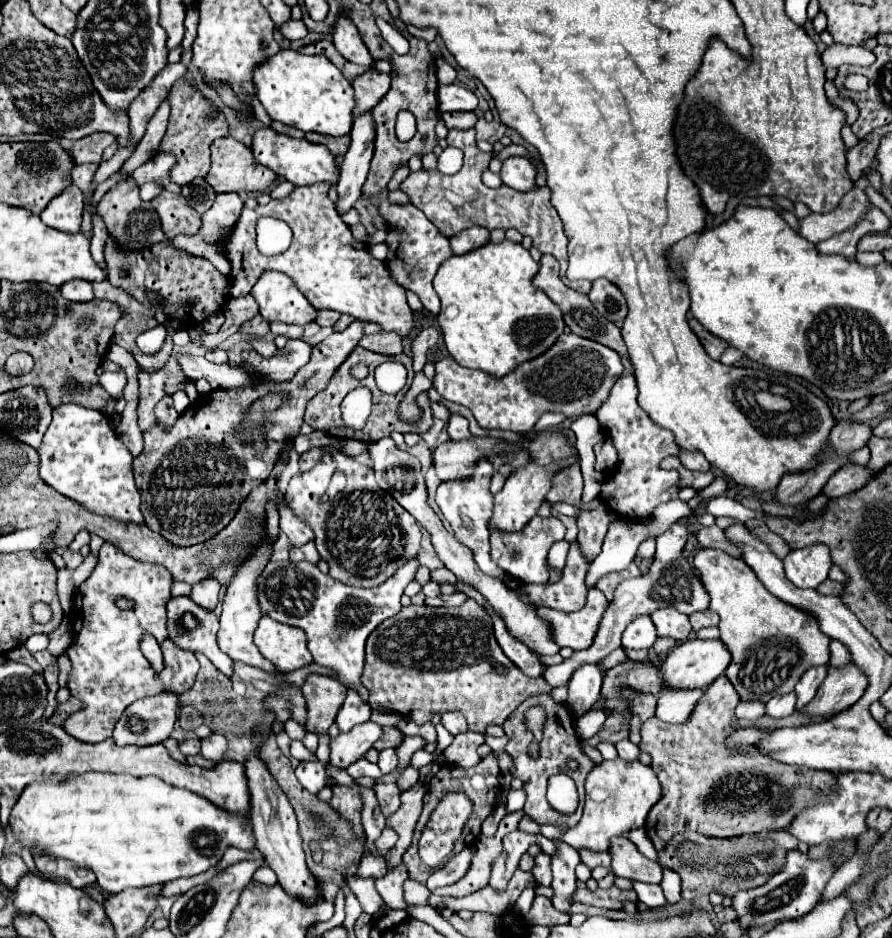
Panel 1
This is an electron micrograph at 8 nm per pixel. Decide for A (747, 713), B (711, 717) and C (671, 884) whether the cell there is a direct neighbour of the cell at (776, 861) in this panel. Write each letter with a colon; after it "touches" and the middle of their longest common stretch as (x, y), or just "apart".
A: apart
B: touches (719, 837)
C: touches (678, 875)

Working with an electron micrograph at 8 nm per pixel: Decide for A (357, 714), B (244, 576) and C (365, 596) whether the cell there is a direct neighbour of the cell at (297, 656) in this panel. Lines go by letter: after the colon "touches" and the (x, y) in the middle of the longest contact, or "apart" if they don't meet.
A: apart
B: touches (260, 651)
C: touches (297, 628)

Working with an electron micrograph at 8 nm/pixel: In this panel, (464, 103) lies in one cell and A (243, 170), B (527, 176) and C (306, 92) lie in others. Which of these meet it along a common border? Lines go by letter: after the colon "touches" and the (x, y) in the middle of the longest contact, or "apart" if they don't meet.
A: apart
B: apart
C: apart

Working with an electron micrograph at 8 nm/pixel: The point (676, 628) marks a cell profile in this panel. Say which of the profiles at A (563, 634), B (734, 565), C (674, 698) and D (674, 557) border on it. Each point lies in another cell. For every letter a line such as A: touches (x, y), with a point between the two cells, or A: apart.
A: apart
B: apart
C: apart
D: touches (671, 607)

